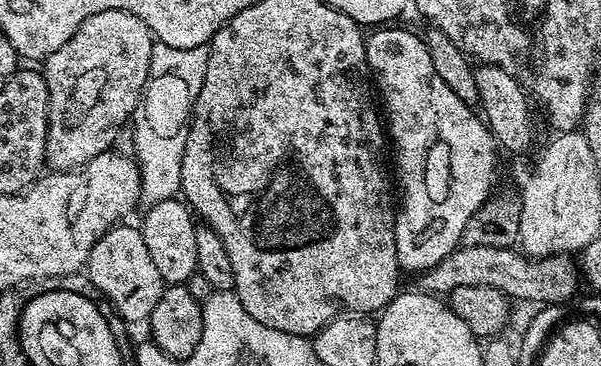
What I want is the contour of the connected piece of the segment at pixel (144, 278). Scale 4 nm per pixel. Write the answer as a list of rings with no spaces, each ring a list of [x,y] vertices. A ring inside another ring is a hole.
[[[117,226],[104,232],[98,242],[90,250],[86,273],[90,282],[100,291],[100,296],[108,300],[116,308],[129,325],[147,321],[148,316],[158,306],[158,298],[162,298],[166,287],[162,274],[150,259],[150,250],[146,250],[146,242],[142,238],[139,227],[124,228]]]

